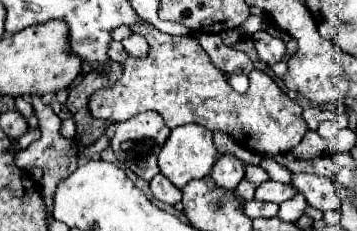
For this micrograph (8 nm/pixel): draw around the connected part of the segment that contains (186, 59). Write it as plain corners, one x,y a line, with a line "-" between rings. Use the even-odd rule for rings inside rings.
149,22
131,24
129,28
147,38
149,54
145,58
127,56
121,64
123,76
113,86
97,90
91,96
89,110
95,118
119,122
139,112
155,110
163,116
169,128
195,122
213,132
225,132
233,136
235,142
249,146
259,154
285,154
307,134
309,128
301,118
303,108
293,102
265,72
253,70
249,76
249,90
239,94
227,84
223,72
213,66
197,38
169,36

